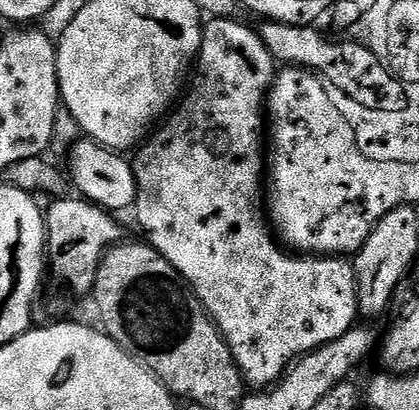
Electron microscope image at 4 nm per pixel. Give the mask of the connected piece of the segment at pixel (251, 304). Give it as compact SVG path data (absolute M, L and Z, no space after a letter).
M210 19L205 22L202 31L202 45L198 49L196 68L192 73L194 82L191 85L189 82L188 85L190 98L186 102L183 100L169 114L169 117L171 116L170 122L162 130L159 128L133 154L133 156L135 155L135 157L132 157L134 182L138 188L138 197L133 203L133 208L138 209L139 227L144 232L150 233L150 237L148 237L149 244L154 246L154 250L160 256L168 259L168 263L172 263L175 271L193 289L194 296L206 308L206 314L218 326L218 330L221 331L222 337L226 340L226 346L232 351L234 362L238 364L238 370L242 372L243 382L251 390L265 391L281 381L282 374L298 358L303 357L305 353L312 353L314 350L319 349L320 346L340 339L340 335L344 335L348 330L355 328L357 321L354 320L359 320L360 314L358 311L358 292L356 291L354 266L349 260L338 255L295 255L293 252L287 251L272 236L271 230L268 228L267 218L263 214L262 217L258 214L258 180L261 177L263 180L264 177L263 170L262 173L258 170L258 156L261 153L263 156L264 153L264 106L267 104L270 86L273 85L276 76L276 62L273 55L268 51L268 47L264 47L264 43L259 39L257 32L253 28L249 29L248 26L241 25L240 22L241 20L238 19Z

